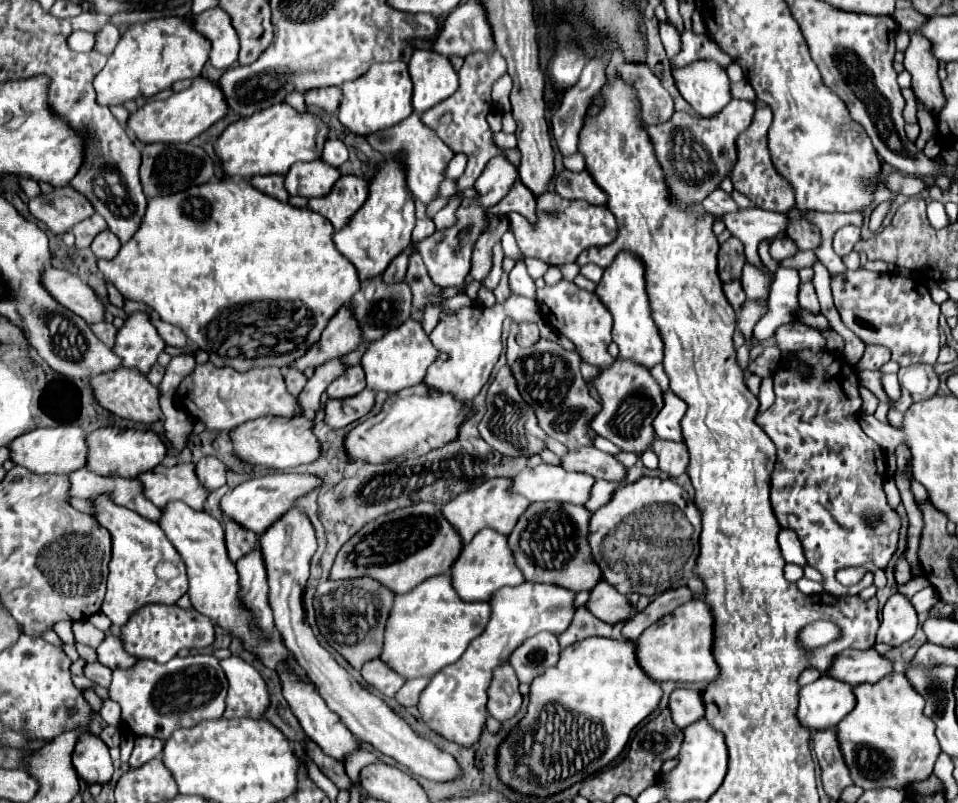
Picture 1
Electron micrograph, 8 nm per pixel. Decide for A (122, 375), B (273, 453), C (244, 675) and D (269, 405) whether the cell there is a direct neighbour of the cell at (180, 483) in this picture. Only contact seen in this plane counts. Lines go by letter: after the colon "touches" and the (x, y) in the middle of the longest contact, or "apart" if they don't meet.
A: apart
B: apart
C: apart
D: apart

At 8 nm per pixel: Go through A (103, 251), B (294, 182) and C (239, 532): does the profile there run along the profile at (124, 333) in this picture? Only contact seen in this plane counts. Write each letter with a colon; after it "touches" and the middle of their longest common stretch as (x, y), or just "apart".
A: apart
B: apart
C: apart

